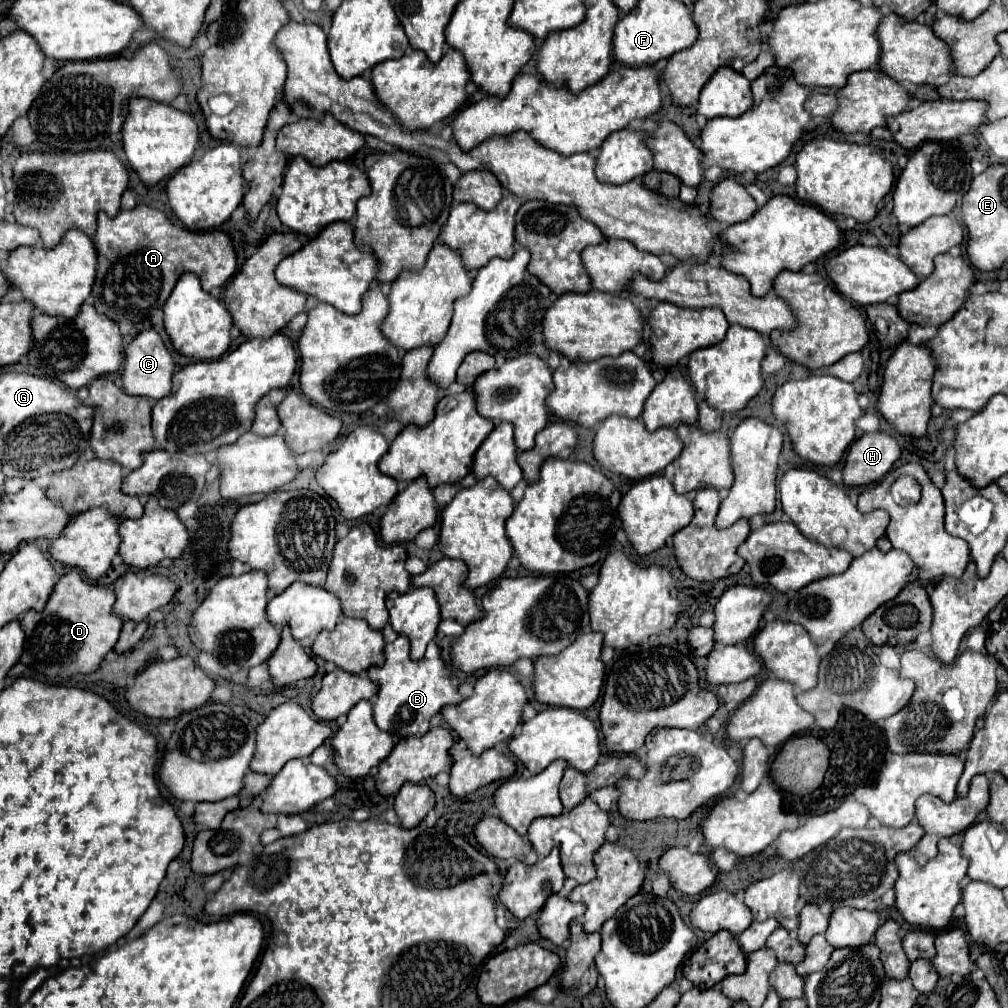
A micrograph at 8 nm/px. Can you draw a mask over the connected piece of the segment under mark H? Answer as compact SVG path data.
M867 432L849 448L843 482L847 486L863 486L879 482L901 456L901 446L887 432Z

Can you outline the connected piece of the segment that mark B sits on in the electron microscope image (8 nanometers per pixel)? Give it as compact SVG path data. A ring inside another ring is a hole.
M397 636L395 642L385 646L385 664L373 666L367 670L367 676L379 684L377 700L373 704L375 722L381 730L397 736L423 736L431 728L429 720L449 704L461 704L463 696L459 694L457 686L453 684L451 676L447 674L445 662L435 658L421 658L411 660L411 642L407 636Z

